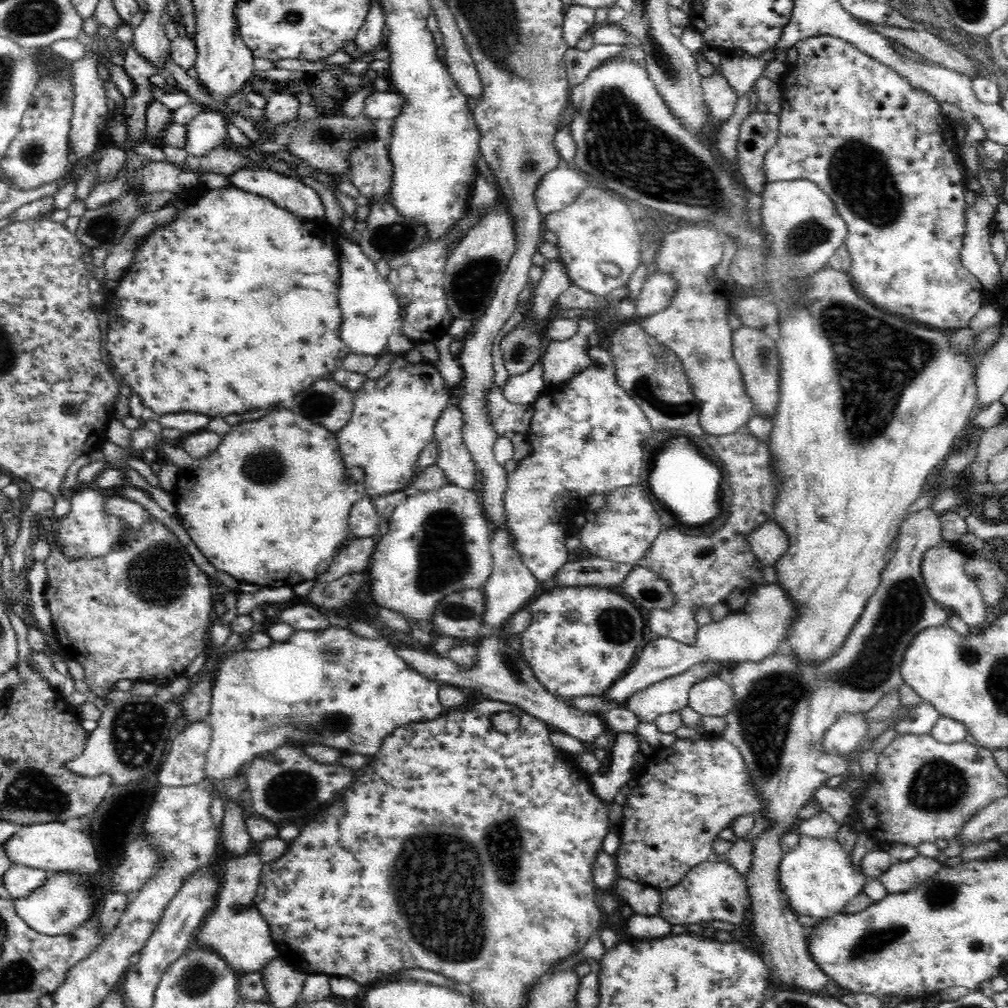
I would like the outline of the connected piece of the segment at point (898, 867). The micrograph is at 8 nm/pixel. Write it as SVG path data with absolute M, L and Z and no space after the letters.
M918 854L912 860L893 863L879 879L890 894L908 892L934 876L943 866L937 858Z

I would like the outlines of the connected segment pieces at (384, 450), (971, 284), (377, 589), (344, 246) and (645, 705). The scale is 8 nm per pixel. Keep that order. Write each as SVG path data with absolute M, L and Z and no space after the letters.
M400 354L393 358L388 372L378 380L368 379L354 395L354 408L351 420L334 433L341 450L346 468L362 468L364 470L365 494L372 498L390 492L402 491L410 487L416 475L416 462L424 446L432 442L434 426L440 414L450 403L451 388L444 382L439 370L430 363L408 363Z
M812 36L795 44L798 62L789 66L789 71L782 81L781 105L779 114L779 138L764 158L764 170L767 183L803 179L814 183L830 196L836 205L836 211L846 221L848 234L844 246L851 256L849 276L856 292L866 301L885 313L904 316L906 322L918 322L943 331L969 328L970 320L984 306L984 288L978 278L963 265L960 250L966 236L967 203L964 187L968 178L962 165L959 146L953 122L942 113L940 103L927 92L912 86L906 78L900 76L893 68L882 64L872 56L858 51L853 44L835 36Z
M446 482L446 486L442 486L442 488L438 488L438 490L430 490L430 492L411 490L409 495L404 498L404 500L401 500L393 510L389 520L389 531L384 536L381 536L379 540L376 540L376 546L371 556L371 563L366 573L369 576L367 585L368 592L370 592L372 597L371 602L378 604L378 606L394 610L394 612L400 612L407 621L416 621L423 629L432 633L434 608L436 608L436 604L438 604L444 596L450 596L452 592L462 592L462 590L466 590L466 588L482 589L484 584L488 582L493 568L493 556L489 547L491 543L491 532L490 528L488 528L488 524L489 521L483 513L483 506L481 505L479 494L474 488L466 490L451 482Z
M342 239L337 247L342 274L339 304L342 308L341 339L354 354L378 356L386 348L394 326L402 317L400 303L386 278L378 273L375 262L364 255L360 245Z
M704 662L704 664L696 664L686 672L679 675L666 678L657 684L652 684L649 688L642 690L640 693L634 694L624 705L628 707L637 717L639 722L655 722L655 720L668 712L676 712L688 706L688 696L692 686L707 680L708 676L725 675L730 665L720 662Z

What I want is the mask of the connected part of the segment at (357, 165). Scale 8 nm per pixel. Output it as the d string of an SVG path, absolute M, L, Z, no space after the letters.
M373 136L349 154L351 172L346 176L358 188L360 195L378 201L390 192L393 184L393 165L389 150Z

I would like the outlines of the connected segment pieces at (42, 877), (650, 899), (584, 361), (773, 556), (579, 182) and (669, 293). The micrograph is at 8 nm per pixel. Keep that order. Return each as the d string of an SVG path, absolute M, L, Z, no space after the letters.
M14 863L3 874L3 884L7 888L12 900L30 896L32 892L44 886L48 876L54 876L55 871L45 871L22 864Z
M620 877L616 881L616 894L625 900L626 905L636 914L659 914L661 891L653 886Z
M579 316L578 326L579 331L572 339L550 342L542 356L542 377L549 387L562 385L593 365L588 352L588 334L596 330L596 324Z
M774 520L764 523L747 536L757 564L767 570L788 550L789 540L784 529Z
M561 166L548 172L536 189L536 203L542 216L550 216L566 206L570 206L578 195L588 186L580 170L570 170Z
M652 271L641 288L636 300L636 318L648 318L654 316L671 303L678 283L668 273Z

